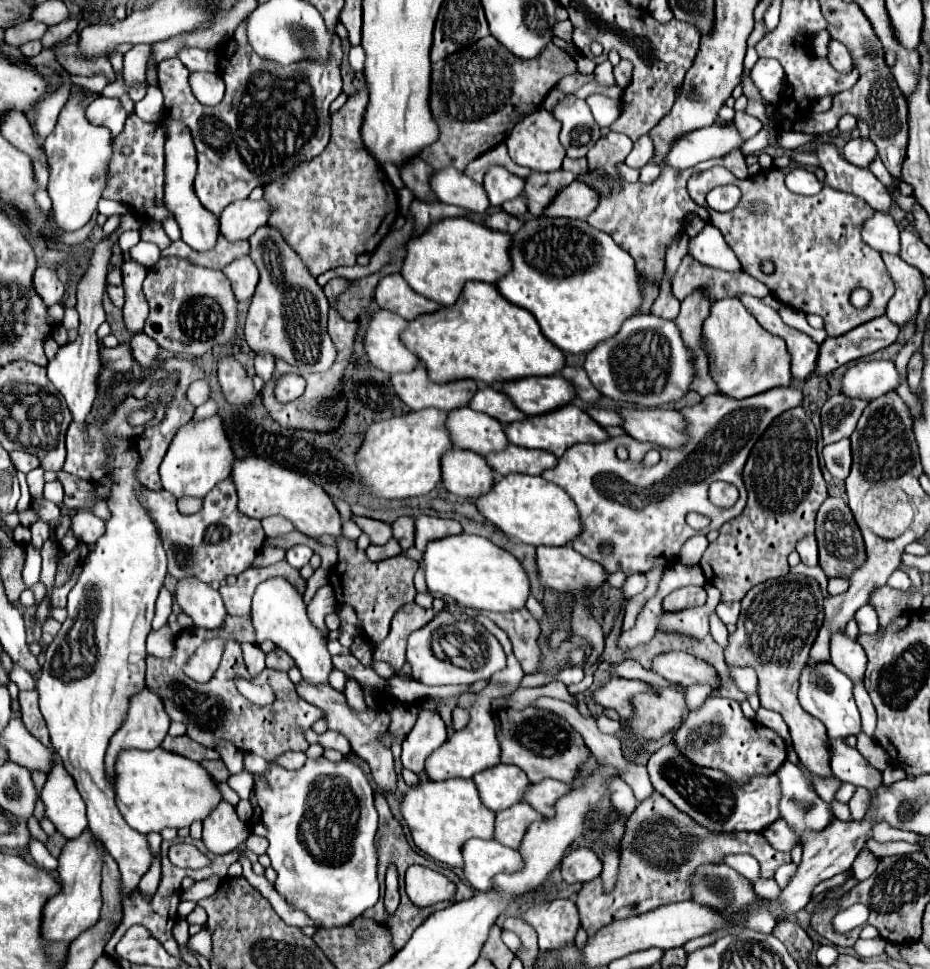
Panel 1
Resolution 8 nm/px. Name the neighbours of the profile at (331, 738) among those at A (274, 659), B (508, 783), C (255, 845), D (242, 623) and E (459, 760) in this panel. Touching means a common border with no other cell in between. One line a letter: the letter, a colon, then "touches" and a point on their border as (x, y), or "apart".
A: apart
B: apart
C: apart
D: touches (305, 737)
E: apart

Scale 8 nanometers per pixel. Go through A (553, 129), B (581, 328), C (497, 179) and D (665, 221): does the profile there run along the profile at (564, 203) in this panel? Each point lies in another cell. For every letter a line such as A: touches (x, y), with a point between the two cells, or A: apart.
A: apart
B: touches (564, 217)
C: apart
D: touches (595, 209)

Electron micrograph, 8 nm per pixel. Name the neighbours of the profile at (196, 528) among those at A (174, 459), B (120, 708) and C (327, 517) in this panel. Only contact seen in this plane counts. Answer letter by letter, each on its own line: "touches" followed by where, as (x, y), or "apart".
A: touches (216, 484)
B: touches (156, 527)
C: touches (238, 500)

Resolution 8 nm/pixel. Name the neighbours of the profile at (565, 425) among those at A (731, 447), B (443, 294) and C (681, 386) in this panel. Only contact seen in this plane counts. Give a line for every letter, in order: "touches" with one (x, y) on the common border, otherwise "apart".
A: touches (581, 442)
B: apart
C: apart

